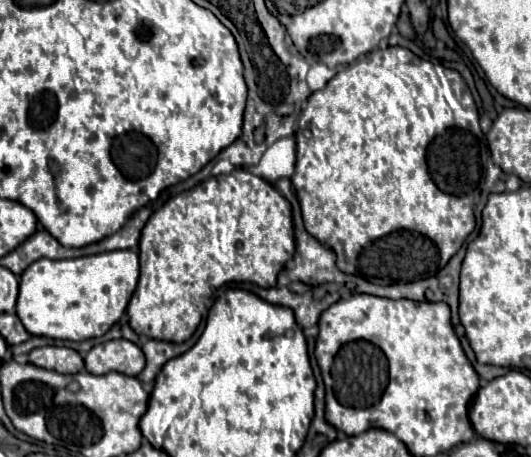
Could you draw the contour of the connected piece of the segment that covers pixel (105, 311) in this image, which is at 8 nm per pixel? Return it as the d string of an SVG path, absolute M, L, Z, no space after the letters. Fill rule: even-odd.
M107 251L79 259L37 259L19 281L17 315L31 335L85 341L105 335L119 321L137 287L139 257L133 251Z

